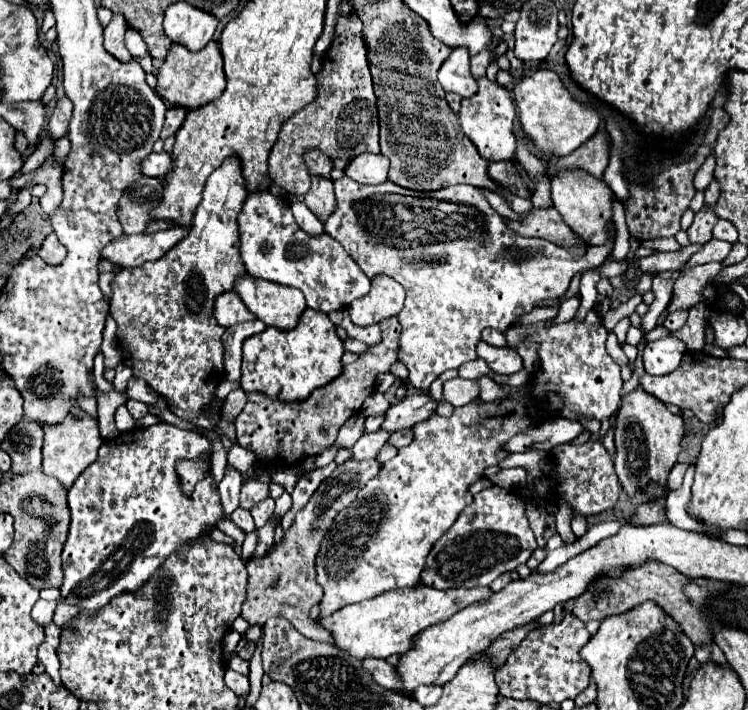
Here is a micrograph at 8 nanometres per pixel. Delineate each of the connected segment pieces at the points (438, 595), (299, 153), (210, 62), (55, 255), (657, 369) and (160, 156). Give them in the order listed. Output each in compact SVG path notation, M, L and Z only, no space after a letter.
M416 585L412 589L392 589L374 599L346 605L344 609L322 619L320 627L328 629L334 635L336 647L348 651L356 659L366 659L366 657L386 659L390 655L404 655L414 647L414 637L420 631L452 617L460 609L480 599L486 599L488 595L492 595L490 587L474 587L474 589L460 587L460 589L440 591L440 589Z
M340 15L332 47L322 55L322 69L316 75L318 97L284 123L278 141L270 153L270 175L276 185L288 193L306 195L310 189L310 173L304 163L304 153L320 149L334 159L354 159L362 153L380 153L378 145L378 111L372 89L372 75L366 57L362 21L358 15Z
M210 41L198 53L184 51L184 47L174 43L166 61L158 69L156 77L158 77L158 83L154 87L156 95L160 99L164 99L170 107L184 107L188 111L212 103L214 99L218 99L222 95L222 91L226 87L226 79L224 79L224 71L222 71L222 55L218 51L218 43L214 43L214 41Z
M50 233L50 235L44 239L38 255L40 255L48 265L60 265L60 263L64 261L64 257L66 257L66 247L56 239L54 233Z
M662 337L652 341L644 349L644 369L650 375L668 375L672 373L686 353L686 345L674 337Z
M150 153L140 161L140 171L146 177L164 177L164 173L172 169L170 163L172 163L170 153Z

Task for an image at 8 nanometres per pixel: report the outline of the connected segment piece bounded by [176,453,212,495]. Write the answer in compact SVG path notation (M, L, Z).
M208 453L202 463L198 461L176 461L176 475L180 477L180 489L184 495L192 495L198 481L202 481L212 471L212 453Z

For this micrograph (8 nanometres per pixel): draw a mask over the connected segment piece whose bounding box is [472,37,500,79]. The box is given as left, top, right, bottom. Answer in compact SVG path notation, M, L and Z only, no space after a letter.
M492 37L492 43L490 43L488 47L484 47L478 55L472 57L472 75L474 75L476 79L482 77L482 75L486 75L486 67L488 67L488 63L490 63L490 59L492 59L492 49L494 49L498 43L500 43L500 39L498 39L498 37Z

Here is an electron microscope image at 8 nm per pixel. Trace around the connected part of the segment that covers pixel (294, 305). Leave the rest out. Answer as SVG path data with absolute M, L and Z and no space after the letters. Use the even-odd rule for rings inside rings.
M248 275L236 281L236 293L260 321L282 331L294 329L306 309L304 295L298 289L264 279L248 279Z

